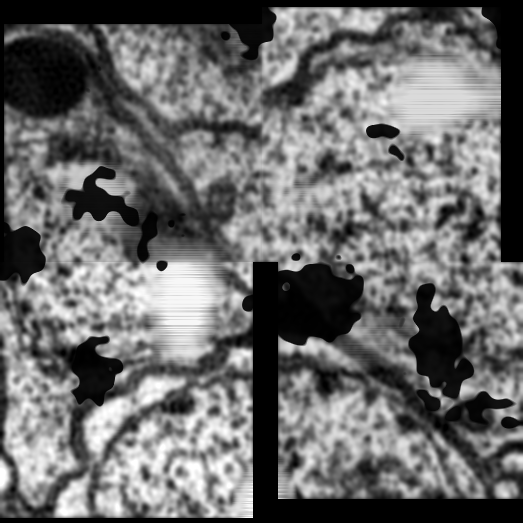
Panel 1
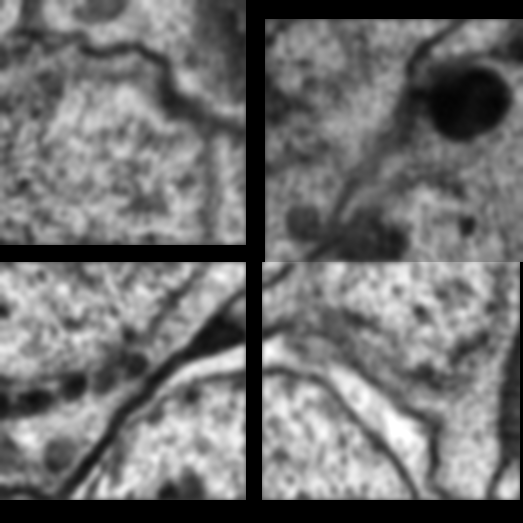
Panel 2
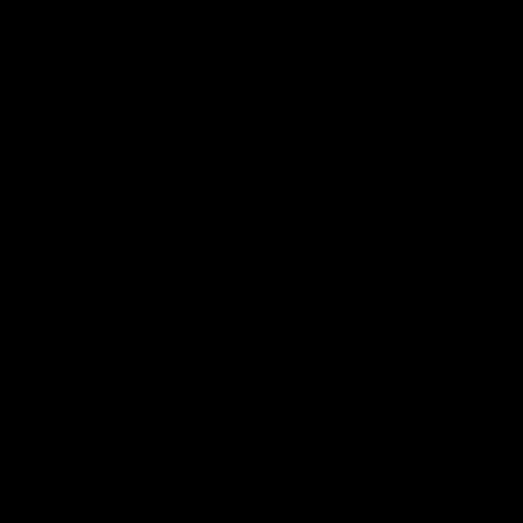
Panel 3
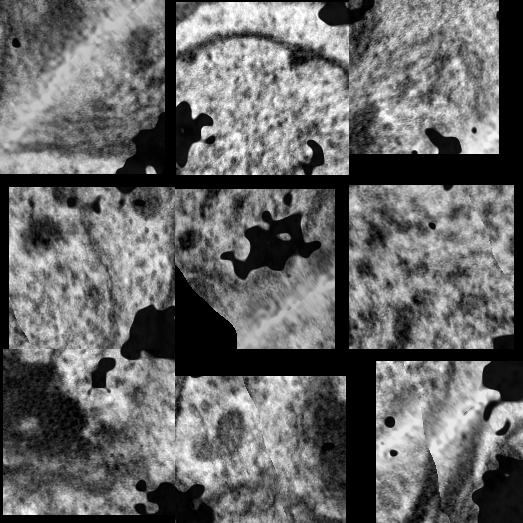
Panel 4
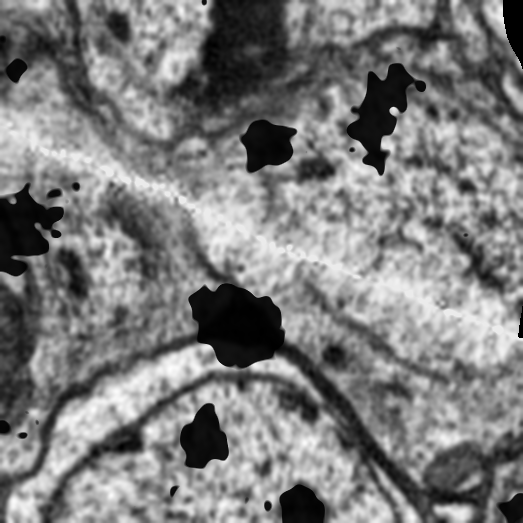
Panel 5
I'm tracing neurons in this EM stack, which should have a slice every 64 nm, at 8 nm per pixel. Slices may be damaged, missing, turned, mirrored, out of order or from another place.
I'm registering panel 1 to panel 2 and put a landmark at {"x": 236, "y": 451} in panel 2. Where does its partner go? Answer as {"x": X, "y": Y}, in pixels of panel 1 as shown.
{"x": 289, "y": 429}

